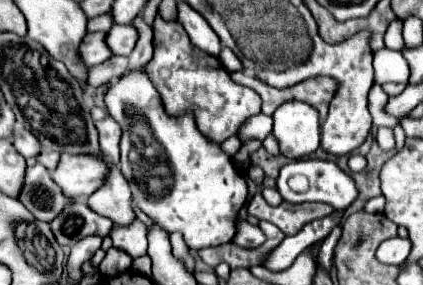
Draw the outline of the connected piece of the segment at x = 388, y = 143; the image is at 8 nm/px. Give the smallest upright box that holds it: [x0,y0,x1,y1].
[377,128,395,150]

